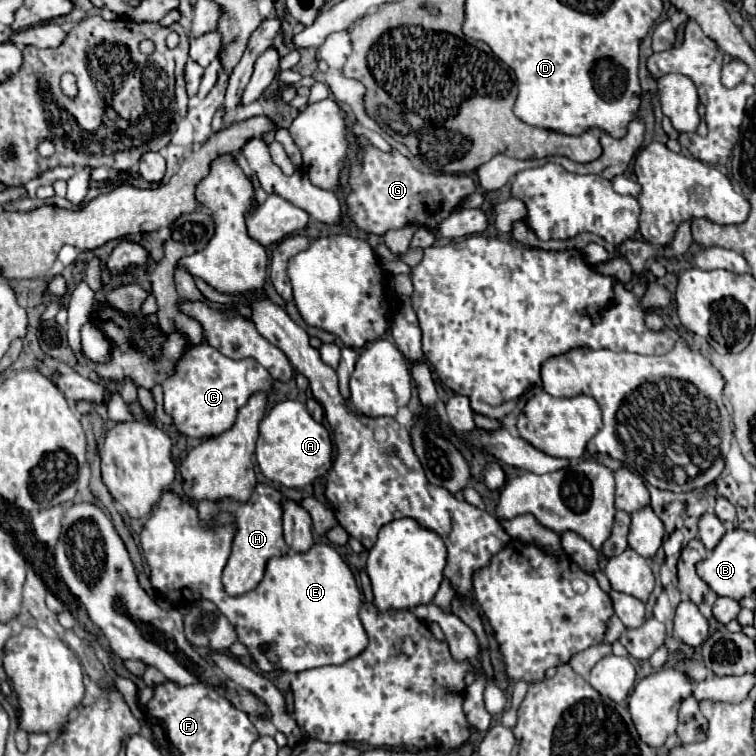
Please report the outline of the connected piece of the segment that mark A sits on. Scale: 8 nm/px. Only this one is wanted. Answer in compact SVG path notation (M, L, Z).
M281 401L277 403L261 421L259 425L259 439L257 439L257 465L261 473L275 483L285 487L305 487L313 483L317 477L323 477L331 469L331 435L329 431L317 423L307 407L299 401Z

